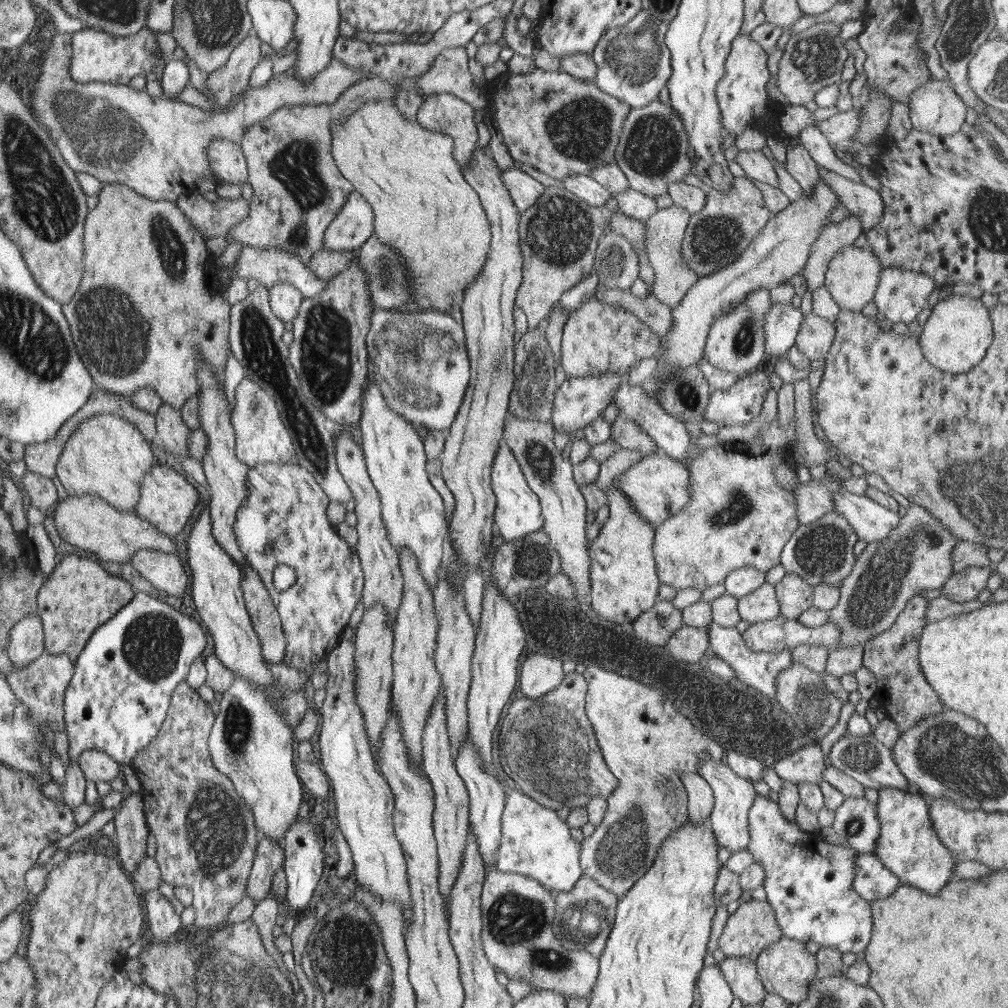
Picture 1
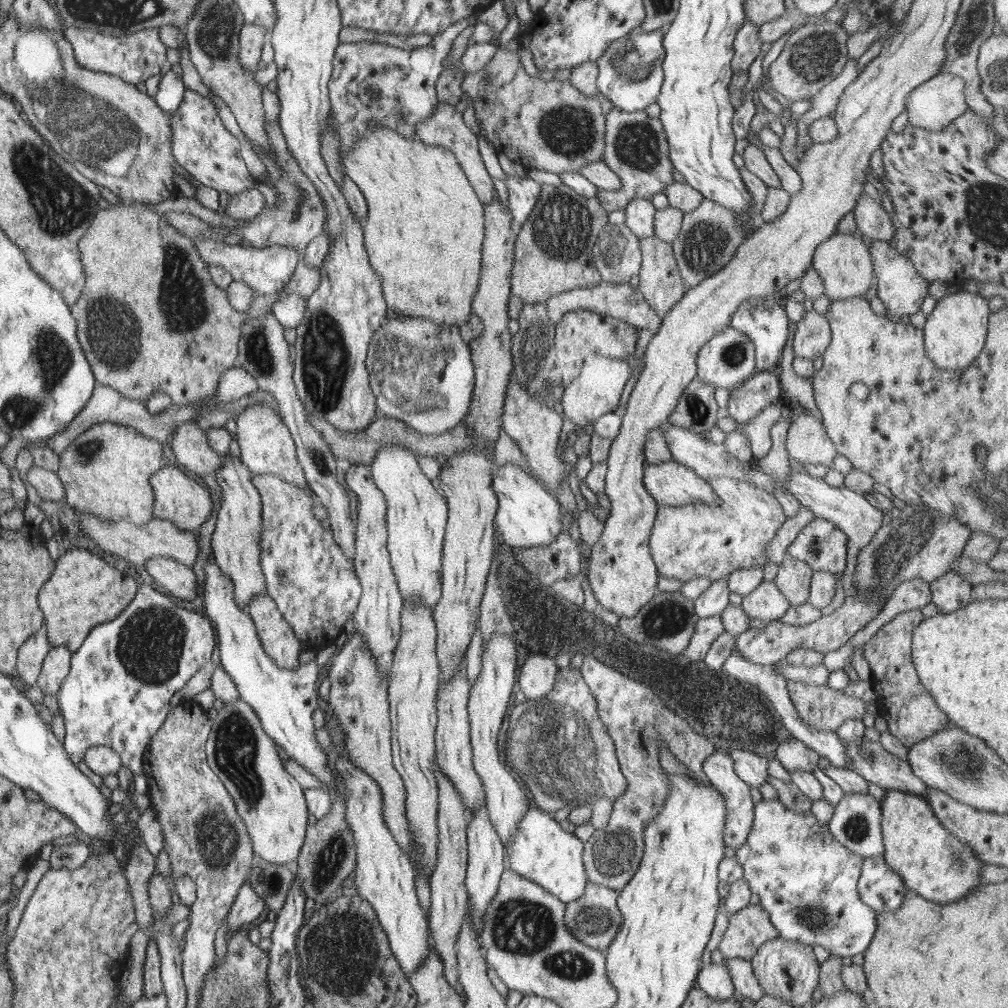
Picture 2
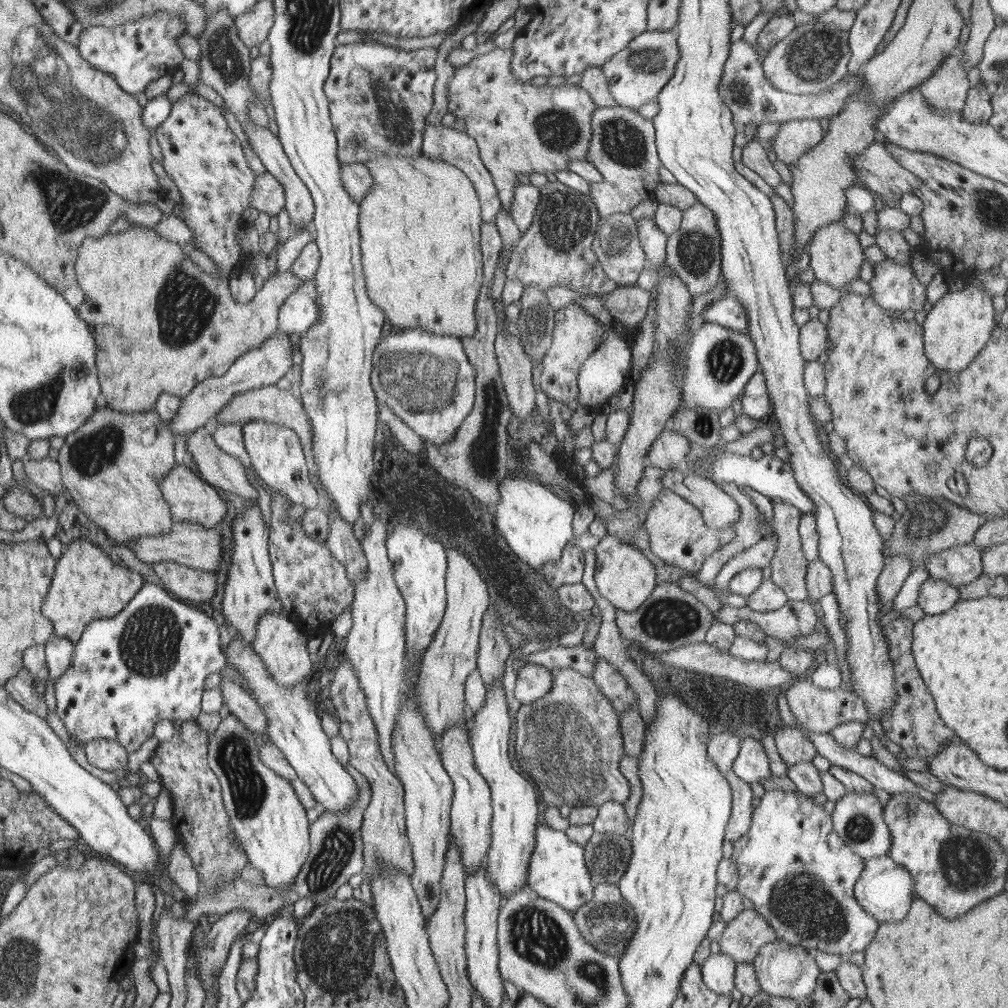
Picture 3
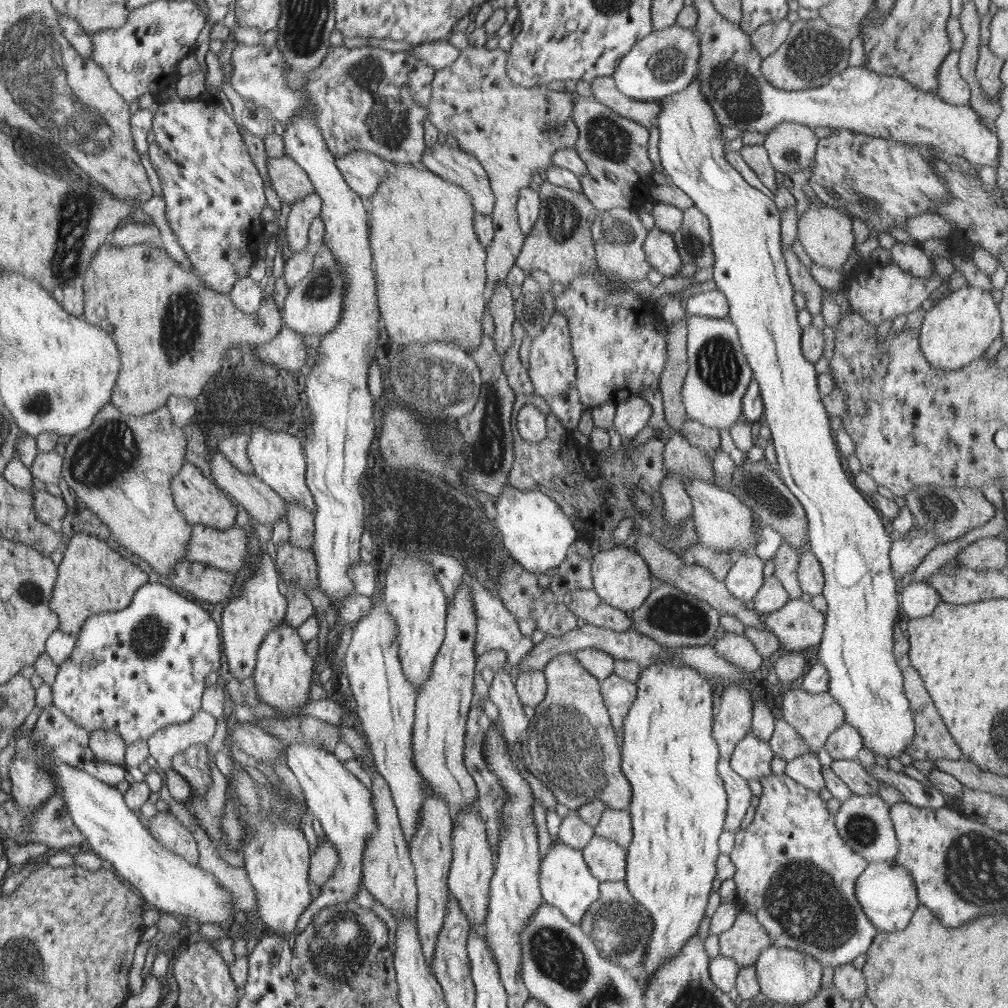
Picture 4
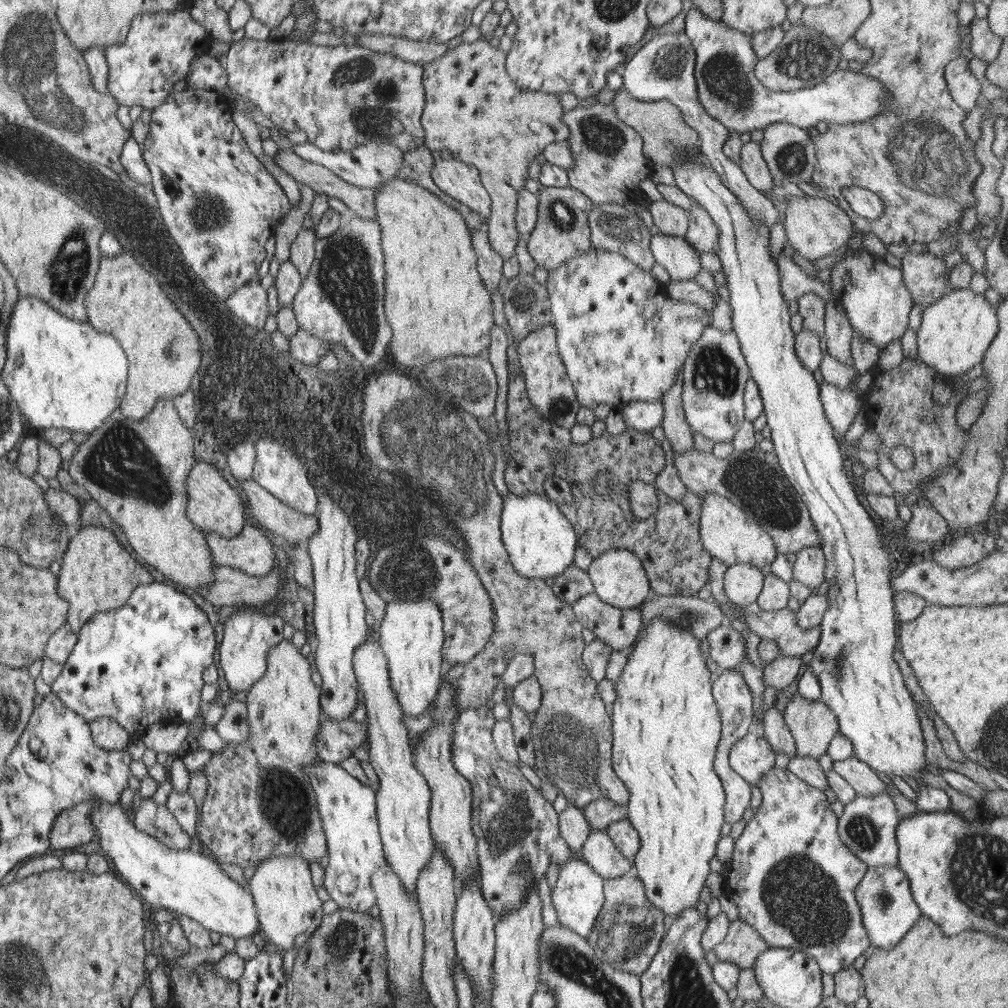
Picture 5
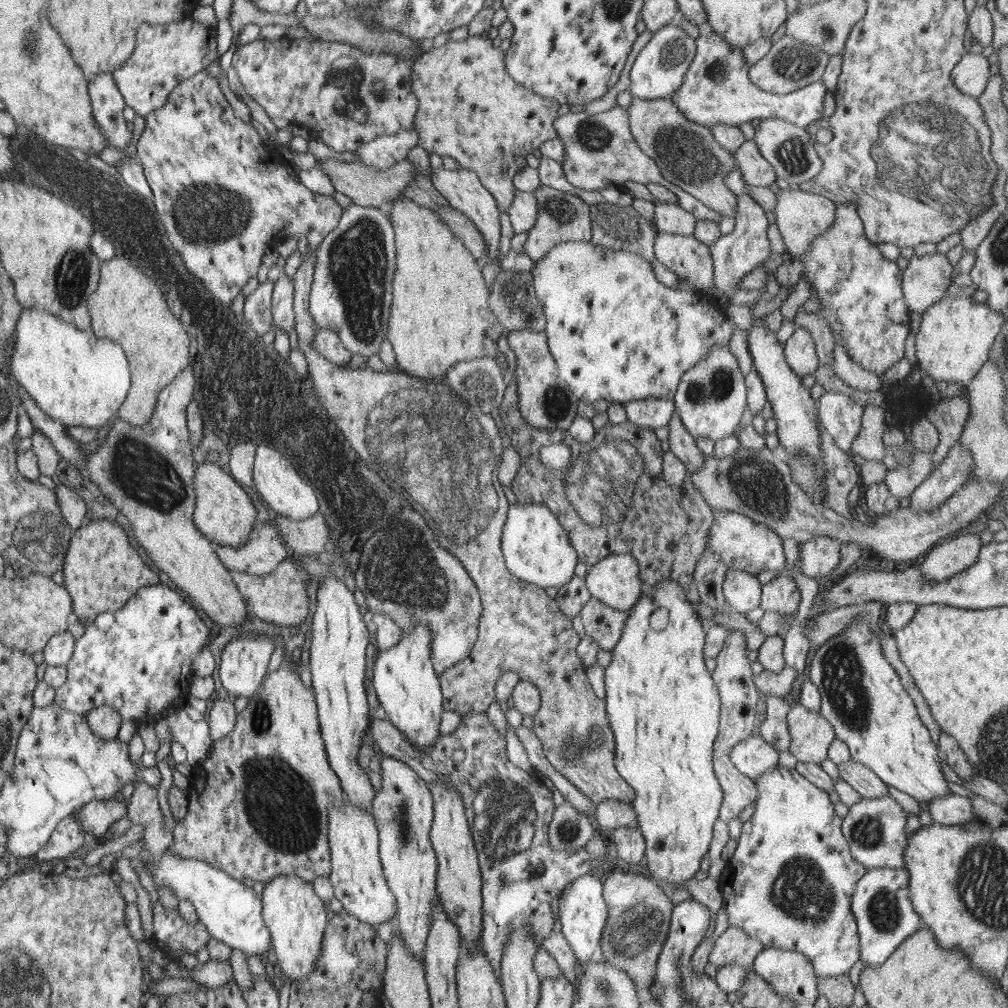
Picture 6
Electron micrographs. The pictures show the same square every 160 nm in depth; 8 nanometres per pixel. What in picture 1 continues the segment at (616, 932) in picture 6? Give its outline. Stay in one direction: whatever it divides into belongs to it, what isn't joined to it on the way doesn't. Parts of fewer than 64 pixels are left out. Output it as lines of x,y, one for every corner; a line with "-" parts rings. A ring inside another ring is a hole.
581,876
570,891
555,892
553,897
554,919
551,924
553,936
567,951
584,950
599,958
614,921
618,901
615,894
599,886
592,878

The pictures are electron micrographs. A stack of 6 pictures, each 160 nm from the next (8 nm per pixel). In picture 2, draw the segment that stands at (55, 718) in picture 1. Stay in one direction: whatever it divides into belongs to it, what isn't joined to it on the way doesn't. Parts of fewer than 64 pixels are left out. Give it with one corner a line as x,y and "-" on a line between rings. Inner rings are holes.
51,646
42,660
34,686
42,694
56,694
70,670
70,650
65,646

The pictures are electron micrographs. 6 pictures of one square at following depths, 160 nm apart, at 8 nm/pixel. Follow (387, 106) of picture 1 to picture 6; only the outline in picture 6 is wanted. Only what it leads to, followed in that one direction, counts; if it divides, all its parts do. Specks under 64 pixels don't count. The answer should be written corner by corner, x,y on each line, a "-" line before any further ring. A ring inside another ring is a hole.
403,194
389,200
385,208
394,225
399,268
394,270
395,302
391,302
390,328
387,333
397,368
415,377
431,379
442,377
456,362
481,357
494,358
500,341
499,327
487,304
489,292
483,282
480,263
432,209
418,206

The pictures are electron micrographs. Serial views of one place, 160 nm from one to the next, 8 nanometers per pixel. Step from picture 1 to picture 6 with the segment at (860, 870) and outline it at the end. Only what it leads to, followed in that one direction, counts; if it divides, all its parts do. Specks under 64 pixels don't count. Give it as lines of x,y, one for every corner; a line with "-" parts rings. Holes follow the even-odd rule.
904,867
867,869
850,896
850,912
856,922
859,957
865,967
875,968
887,960
896,946
922,924
908,897
908,872

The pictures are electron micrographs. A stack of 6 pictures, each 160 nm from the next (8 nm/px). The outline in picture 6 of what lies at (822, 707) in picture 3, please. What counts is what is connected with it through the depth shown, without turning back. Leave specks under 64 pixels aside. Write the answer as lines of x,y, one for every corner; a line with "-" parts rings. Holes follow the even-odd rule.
799,703
786,714
786,725
790,734
788,751
797,763
819,765
826,756
826,750
834,739
832,726
818,711
810,711

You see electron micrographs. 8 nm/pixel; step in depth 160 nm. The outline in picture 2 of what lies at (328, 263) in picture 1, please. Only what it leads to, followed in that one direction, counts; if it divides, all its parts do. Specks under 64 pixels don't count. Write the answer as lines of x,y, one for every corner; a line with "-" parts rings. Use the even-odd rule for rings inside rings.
131,201
112,204
95,213
79,241
79,250
85,285
79,302
75,301
69,308
75,322
79,322
78,343
83,346
83,354
87,354
86,361
90,363
97,384
111,387
129,402
145,402
155,391
165,393
177,406
211,397
216,393
222,373
237,360
239,333
245,318
271,313
272,304
281,294
295,294
305,299
321,281
318,267
300,260
285,287
279,292
258,294
246,312
241,313
227,304
223,289
217,290
209,280
207,262
200,257
194,242
178,233
166,221
165,213
151,212
144,203

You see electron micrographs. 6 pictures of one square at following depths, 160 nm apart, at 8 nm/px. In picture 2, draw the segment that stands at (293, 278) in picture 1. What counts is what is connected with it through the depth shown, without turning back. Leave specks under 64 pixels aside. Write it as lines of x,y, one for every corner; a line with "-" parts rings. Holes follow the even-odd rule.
192,239
198,248
200,257
207,263
219,265
232,276
233,281
242,281
258,294
279,292
290,282
296,264
301,260
301,254
295,249
279,245
257,248
250,246
226,245
213,239

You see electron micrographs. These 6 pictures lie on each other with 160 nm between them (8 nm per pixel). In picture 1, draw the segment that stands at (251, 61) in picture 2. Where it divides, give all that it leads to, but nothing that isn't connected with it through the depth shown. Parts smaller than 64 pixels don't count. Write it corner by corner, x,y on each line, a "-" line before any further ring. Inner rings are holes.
252,32
234,47
223,68
206,76
205,88
209,90
206,97
211,102
225,106
231,96
238,96
248,86
249,76
260,61
260,44
259,38

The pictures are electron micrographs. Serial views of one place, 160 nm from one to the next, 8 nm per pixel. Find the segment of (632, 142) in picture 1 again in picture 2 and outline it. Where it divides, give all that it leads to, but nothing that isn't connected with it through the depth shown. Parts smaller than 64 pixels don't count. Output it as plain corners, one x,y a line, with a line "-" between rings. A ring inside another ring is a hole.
612,108
605,115
603,130
603,162
619,177
621,186
619,190
602,190
597,192
597,200
608,213
613,210
621,210
632,198
651,199
653,194
663,193
665,187
674,180
671,177
672,162
667,150
667,142
664,141
665,132
663,125
656,117
648,118
645,111
625,112

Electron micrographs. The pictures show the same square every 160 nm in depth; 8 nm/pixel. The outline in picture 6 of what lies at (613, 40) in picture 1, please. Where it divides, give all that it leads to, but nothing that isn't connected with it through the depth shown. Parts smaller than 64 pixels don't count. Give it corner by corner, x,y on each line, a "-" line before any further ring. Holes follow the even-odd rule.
674,21
659,28
659,31
655,31
650,40
641,48
629,68
627,89
631,96
647,100
667,99
673,96
675,91
681,87
683,74
689,67
695,50
694,40
677,28
-
735,164
723,179
724,185
734,194
736,198
736,211
734,214
734,227
731,233
725,236
720,235
709,247
709,254
712,260
713,286
721,290
728,300
729,297
739,288
741,278
757,264
762,263
771,253
769,241
765,235
767,228
767,218
761,206
757,204
745,189
746,182
742,179
742,174

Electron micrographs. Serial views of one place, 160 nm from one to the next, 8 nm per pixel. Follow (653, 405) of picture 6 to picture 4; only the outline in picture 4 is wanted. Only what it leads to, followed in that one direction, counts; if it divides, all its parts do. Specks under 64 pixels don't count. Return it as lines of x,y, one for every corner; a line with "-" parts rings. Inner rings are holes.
631,396
615,405
612,428
624,441
631,440
647,424
651,407
641,396

